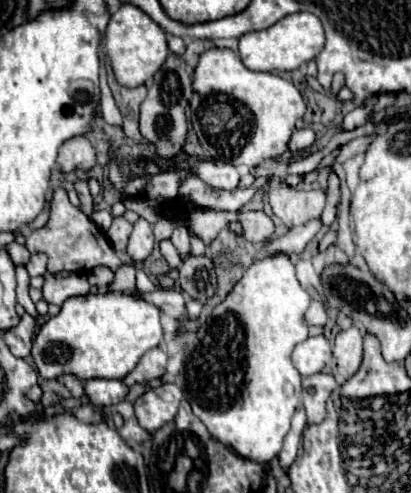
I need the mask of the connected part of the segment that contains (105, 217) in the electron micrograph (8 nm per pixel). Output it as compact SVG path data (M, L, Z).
M94 211L92 213L92 221L102 229L102 231L108 231L108 227L112 225L112 215L110 215L110 211Z

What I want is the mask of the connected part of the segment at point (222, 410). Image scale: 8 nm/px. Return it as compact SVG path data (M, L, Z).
M282 253L264 257L250 265L228 297L202 323L202 329L194 335L194 343L188 347L186 399L194 415L208 427L216 441L230 447L236 455L260 465L270 463L280 453L290 421L300 407L300 373L292 365L290 355L292 349L308 337L308 325L304 321L308 305L310 295L300 287L290 257Z

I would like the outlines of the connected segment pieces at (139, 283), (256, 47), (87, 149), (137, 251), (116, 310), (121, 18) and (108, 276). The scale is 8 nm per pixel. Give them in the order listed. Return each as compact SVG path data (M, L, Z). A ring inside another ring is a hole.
M138 269L136 273L136 288L142 292L153 292L158 289L164 290L161 286L155 286L142 269Z
M300 11L280 19L276 25L268 29L244 33L238 41L240 41L240 59L248 69L284 73L284 71L294 71L300 65L316 59L324 49L326 37L320 19L316 19L316 15L308 11Z
M74 137L70 141L66 141L60 151L58 151L58 167L62 173L72 173L72 171L90 171L96 165L96 149L92 147L92 143L86 137Z
M138 219L134 223L134 231L130 235L130 243L128 243L128 255L132 257L132 261L140 263L144 261L150 251L154 247L154 233L152 233L152 225L146 219Z
M88 293L64 301L60 313L50 317L32 343L32 357L42 377L54 379L60 373L72 373L88 379L122 379L140 357L158 347L164 329L160 309L140 295L132 293Z
M124 3L118 11L114 11L108 19L108 27L104 31L104 45L106 53L112 61L112 69L116 81L124 87L138 87L144 85L152 75L162 67L168 51L168 43L164 43L164 31L158 23L154 23L144 11L134 5ZM166 49L166 55L164 55Z
M101 266L93 269L88 275L88 282L90 285L97 287L109 287L114 278L114 272L108 267Z

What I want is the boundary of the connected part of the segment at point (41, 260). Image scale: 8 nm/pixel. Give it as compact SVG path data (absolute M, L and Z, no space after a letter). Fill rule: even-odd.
M34 253L28 263L26 263L26 271L30 273L30 277L36 277L36 275L44 275L46 273L46 261L48 257L44 253Z

